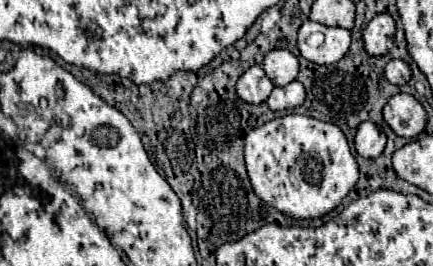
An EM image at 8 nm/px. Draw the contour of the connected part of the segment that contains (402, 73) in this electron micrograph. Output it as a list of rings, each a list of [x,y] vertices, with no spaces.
[[[391,59],[387,65],[385,65],[385,79],[393,85],[405,85],[409,79],[411,79],[411,69],[405,61],[401,59]]]

